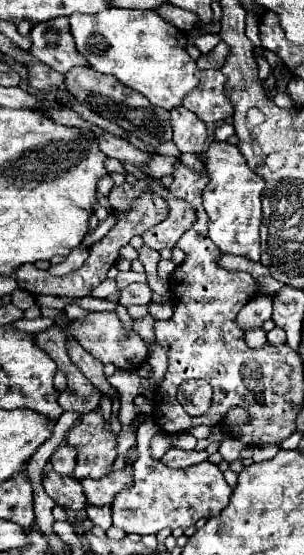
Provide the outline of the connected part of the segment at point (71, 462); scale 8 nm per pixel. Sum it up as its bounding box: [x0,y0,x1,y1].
[50,444,78,476]

